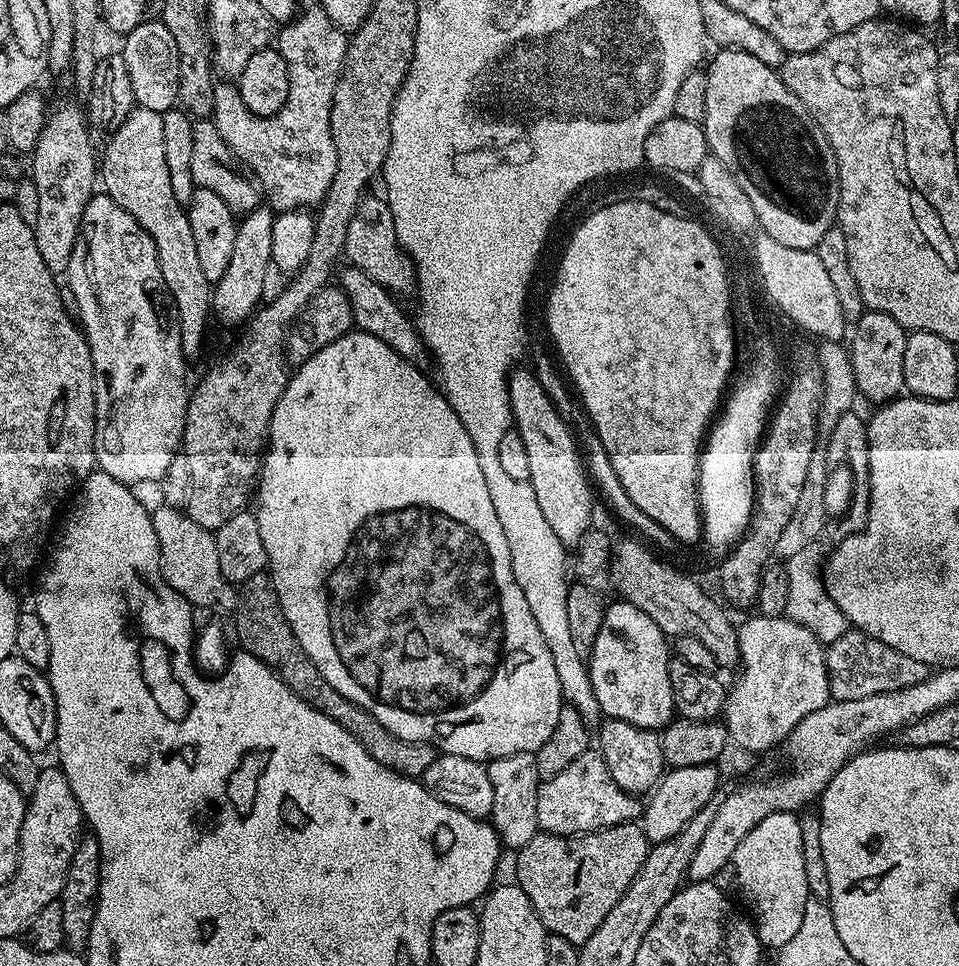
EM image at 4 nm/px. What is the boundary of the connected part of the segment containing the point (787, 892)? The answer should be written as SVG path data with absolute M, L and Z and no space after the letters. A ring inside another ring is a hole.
M779 812L770 814L770 818L762 818L742 842L738 842L738 850L734 850L730 861L730 873L742 899L748 903L747 911L756 930L756 937L760 939L765 949L779 950L794 938L802 922L802 910L810 899L806 886L806 870L802 866L802 826L800 818L794 812Z

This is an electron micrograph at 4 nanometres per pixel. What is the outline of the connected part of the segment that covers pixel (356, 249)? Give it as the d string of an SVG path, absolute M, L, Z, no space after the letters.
M365 194L358 202L354 216L350 218L350 226L346 229L343 255L346 260L348 256L347 263L351 267L362 270L362 274L370 274L370 278L374 278L374 282L381 284L387 292L411 293L414 288L412 260L398 242L398 234L394 230L394 214L390 214L387 199L377 196Z

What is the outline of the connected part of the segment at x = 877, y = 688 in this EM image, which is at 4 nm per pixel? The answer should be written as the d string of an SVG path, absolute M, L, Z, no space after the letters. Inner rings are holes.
M853 628L827 645L825 656L831 697L838 701L854 701L870 694L897 692L906 686L918 686L918 682L928 679L930 675L928 665L918 662L918 658L910 658L902 654L902 650L894 650L894 646L886 646L886 642L878 642L878 638L870 638Z

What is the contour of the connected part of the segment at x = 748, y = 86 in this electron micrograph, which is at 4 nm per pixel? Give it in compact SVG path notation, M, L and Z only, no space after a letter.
M726 48L717 53L712 61L707 61L708 68L706 64L706 114L702 127L709 153L726 162L726 170L746 190L763 235L782 242L782 246L814 250L822 242L822 234L836 224L840 183L834 150L806 106L782 82L777 69L758 62L754 54L742 50Z

